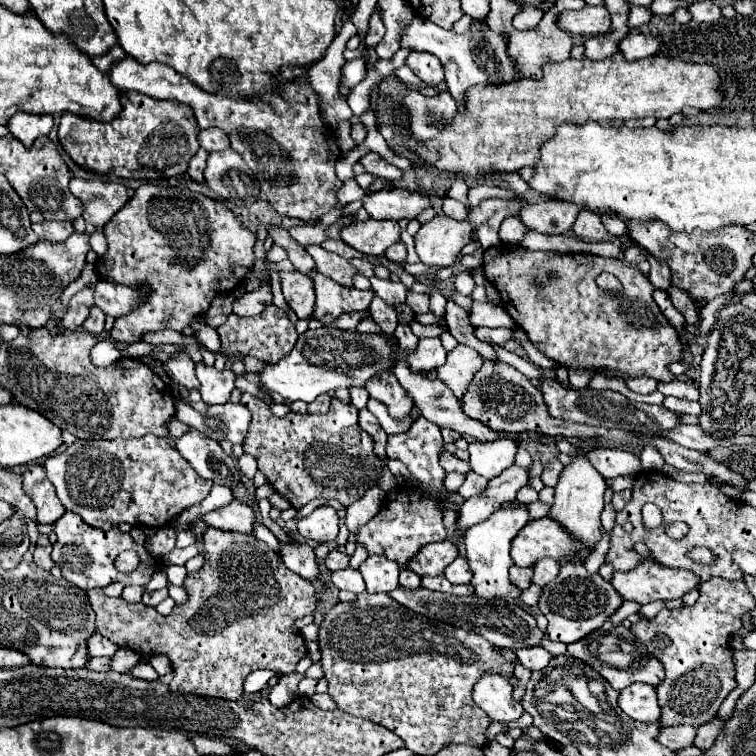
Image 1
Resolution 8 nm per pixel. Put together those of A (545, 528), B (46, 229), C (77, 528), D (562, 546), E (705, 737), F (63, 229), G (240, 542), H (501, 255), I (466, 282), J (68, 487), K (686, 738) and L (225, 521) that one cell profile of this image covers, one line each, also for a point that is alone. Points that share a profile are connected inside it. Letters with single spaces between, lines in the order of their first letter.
A D
B F
C
E
G
H
I
J
K
L

